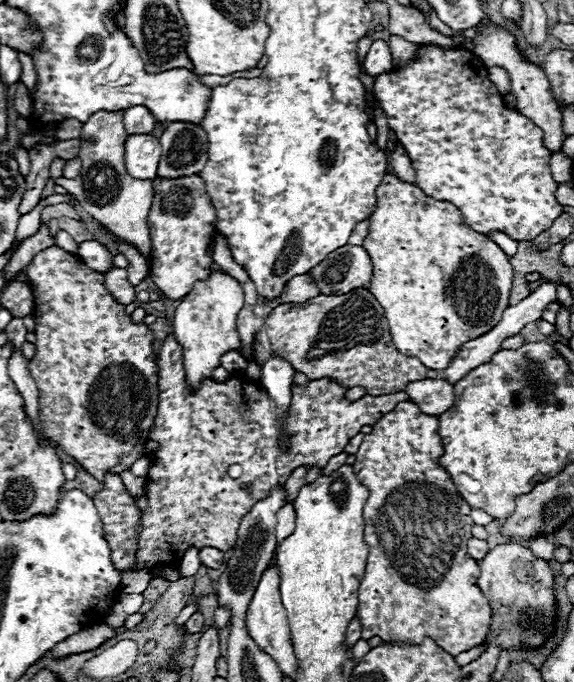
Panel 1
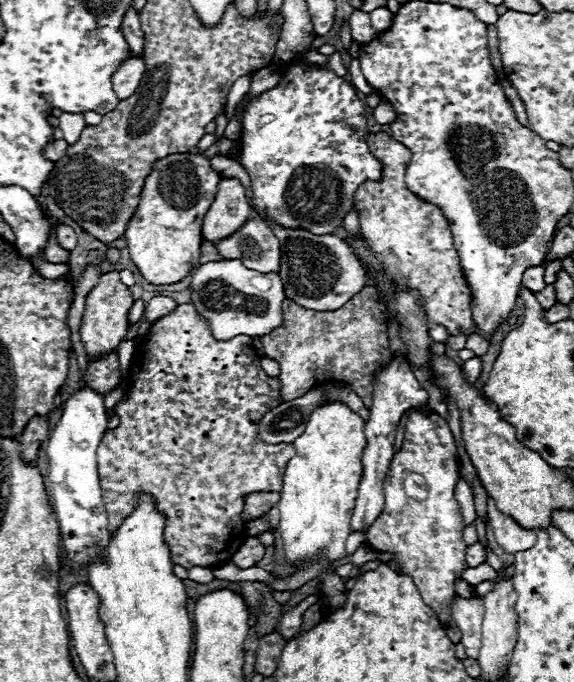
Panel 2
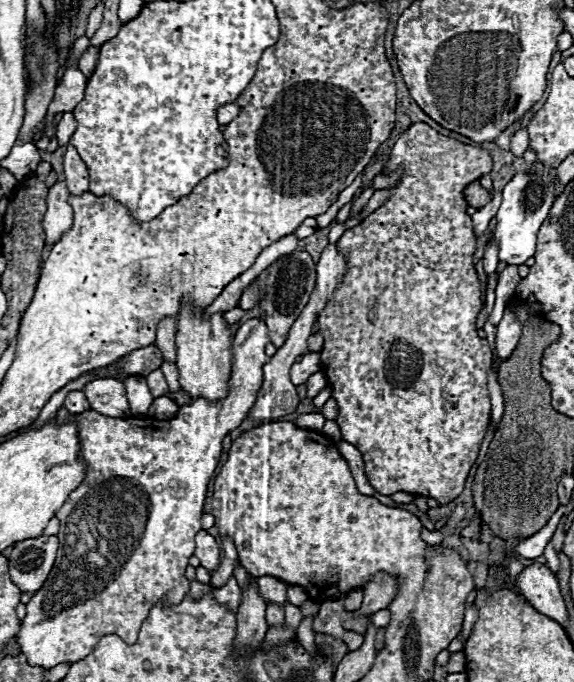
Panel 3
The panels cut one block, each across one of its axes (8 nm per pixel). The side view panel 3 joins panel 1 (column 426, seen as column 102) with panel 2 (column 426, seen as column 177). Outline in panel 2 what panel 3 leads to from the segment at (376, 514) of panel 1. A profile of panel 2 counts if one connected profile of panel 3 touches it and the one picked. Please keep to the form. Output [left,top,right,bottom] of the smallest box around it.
[366,412,468,644]

